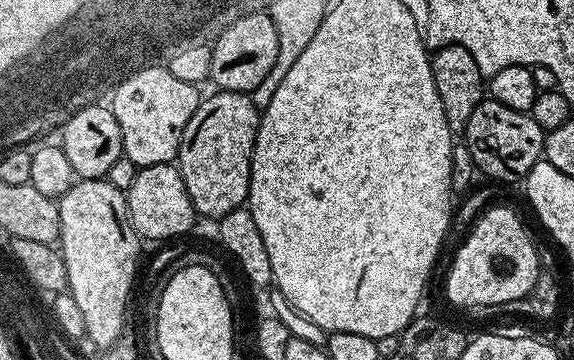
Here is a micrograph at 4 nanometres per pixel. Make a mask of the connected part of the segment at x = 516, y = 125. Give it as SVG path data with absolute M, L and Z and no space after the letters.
M485 99L474 107L474 115L470 115L470 123L466 123L462 141L481 174L485 173L496 181L520 183L528 176L530 167L544 156L544 135L544 129L534 123L531 112L514 111L514 107Z

